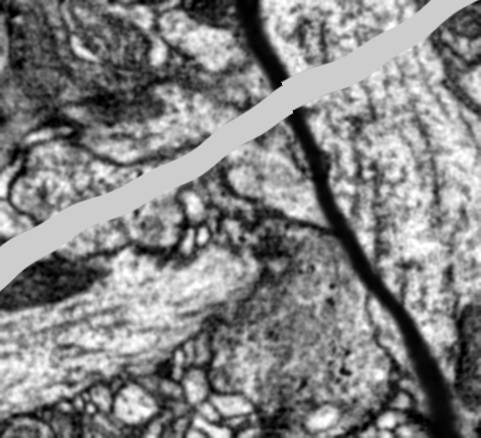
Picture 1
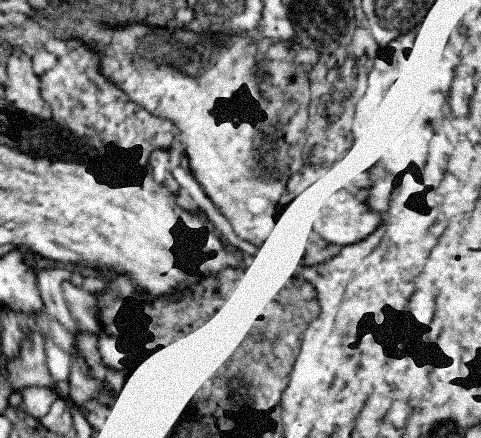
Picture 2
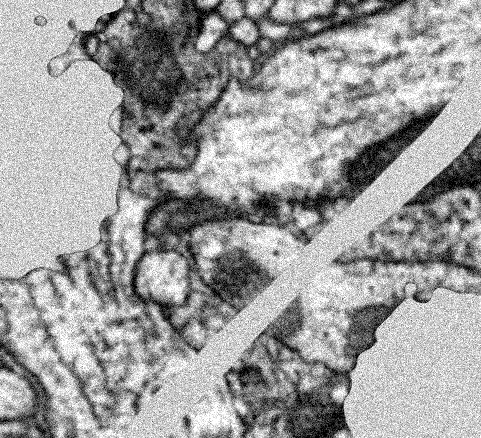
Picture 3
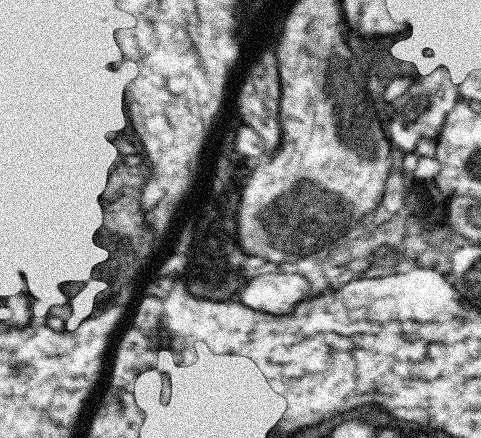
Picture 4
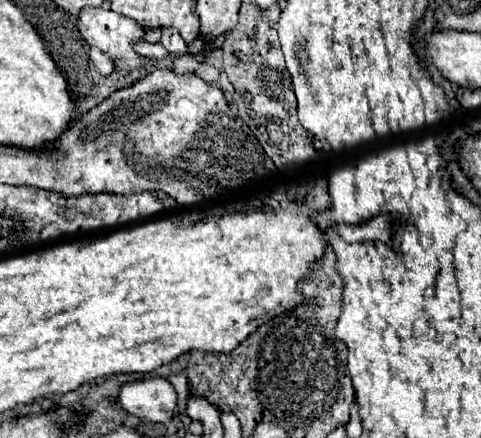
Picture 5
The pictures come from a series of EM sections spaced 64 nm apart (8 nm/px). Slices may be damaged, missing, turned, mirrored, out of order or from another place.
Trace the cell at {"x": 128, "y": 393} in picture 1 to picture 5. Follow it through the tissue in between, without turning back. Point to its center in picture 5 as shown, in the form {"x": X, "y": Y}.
{"x": 153, "y": 401}

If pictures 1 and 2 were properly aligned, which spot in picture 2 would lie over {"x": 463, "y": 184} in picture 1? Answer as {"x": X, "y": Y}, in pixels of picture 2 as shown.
{"x": 479, "y": 301}

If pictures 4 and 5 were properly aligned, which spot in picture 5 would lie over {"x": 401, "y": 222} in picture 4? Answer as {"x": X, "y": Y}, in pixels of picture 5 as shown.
{"x": 232, "y": 67}

